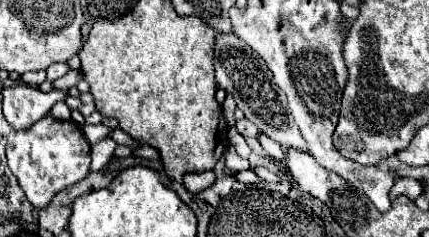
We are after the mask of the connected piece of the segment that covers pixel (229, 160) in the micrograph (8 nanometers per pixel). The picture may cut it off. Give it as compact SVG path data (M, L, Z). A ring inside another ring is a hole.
M228 144L225 149L225 163L226 166L234 172L240 172L250 169L248 160L241 158L235 151L231 144ZM228 146L231 146L228 148Z

